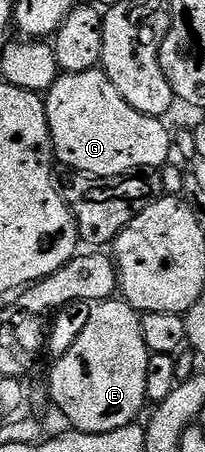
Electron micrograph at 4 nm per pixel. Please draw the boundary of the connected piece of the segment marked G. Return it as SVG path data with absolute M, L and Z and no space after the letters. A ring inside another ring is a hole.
M103 68L77 73L61 72L56 82L46 90L44 97L48 130L52 136L52 148L57 162L69 165L69 170L86 173L90 177L121 177L124 173L135 173L142 169L159 170L172 153L172 137L159 117L139 113L110 83Z

